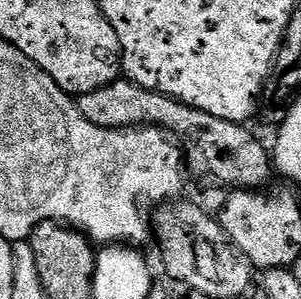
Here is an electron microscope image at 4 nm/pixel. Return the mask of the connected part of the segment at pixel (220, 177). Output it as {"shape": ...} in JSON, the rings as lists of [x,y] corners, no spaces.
{"shape":[[[127,77],[105,87],[95,86],[85,95],[75,100],[76,108],[90,121],[90,125],[99,127],[162,127],[178,140],[182,148],[186,167],[198,178],[213,179],[221,183],[224,189],[260,189],[274,175],[274,159],[268,151],[251,135],[242,123],[231,123],[214,117],[205,111],[199,111],[169,95],[160,95],[156,91],[147,91]]]}

